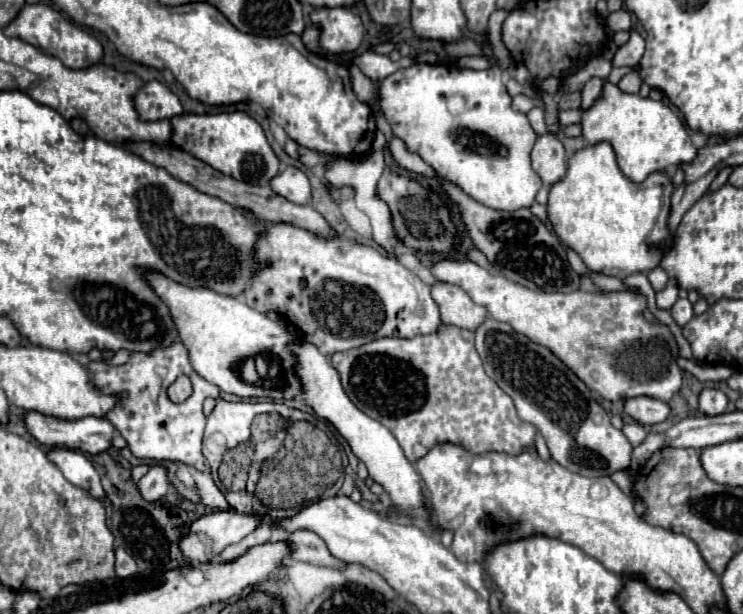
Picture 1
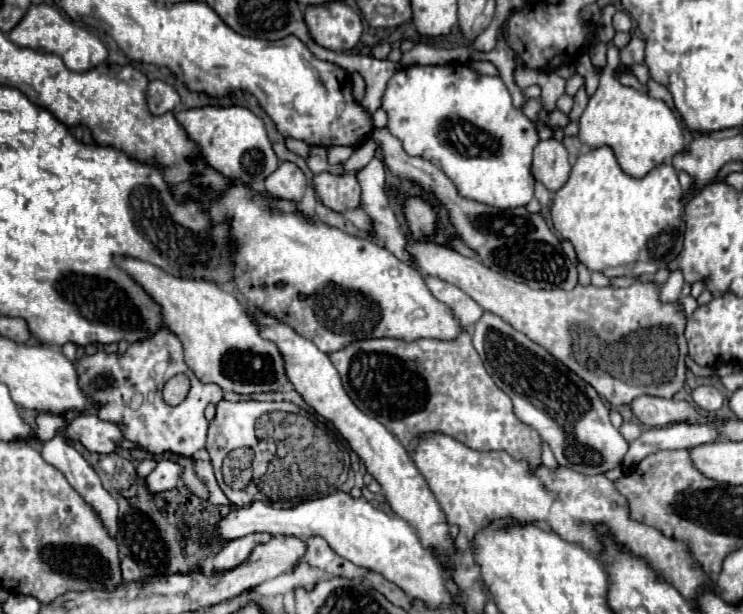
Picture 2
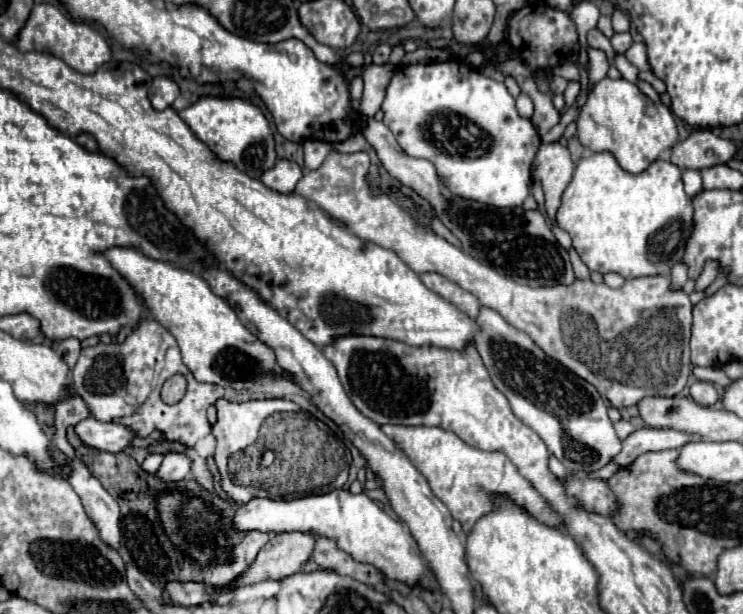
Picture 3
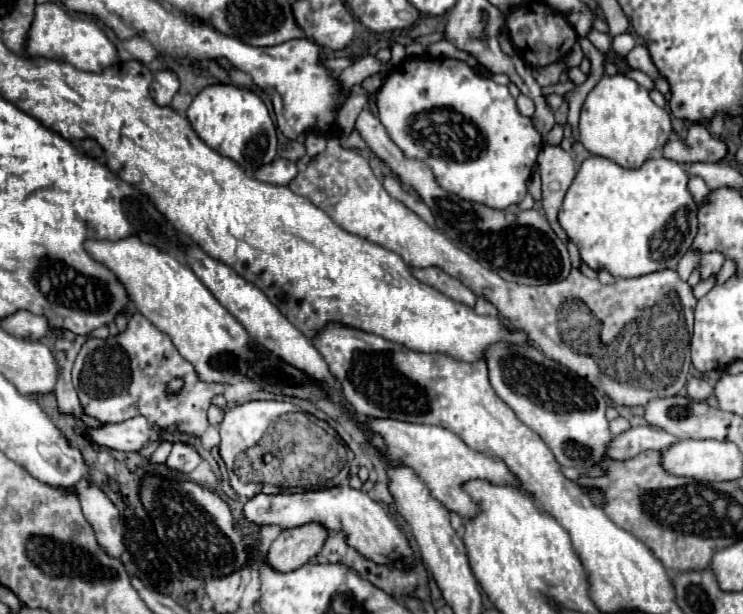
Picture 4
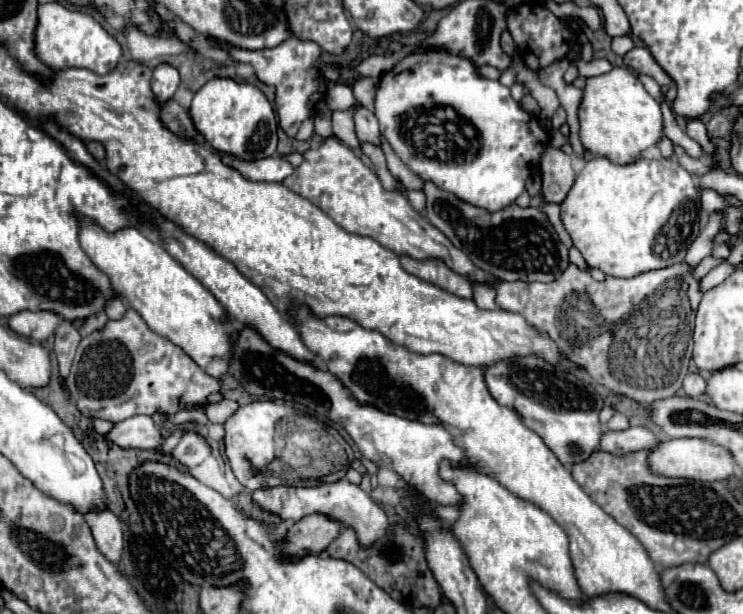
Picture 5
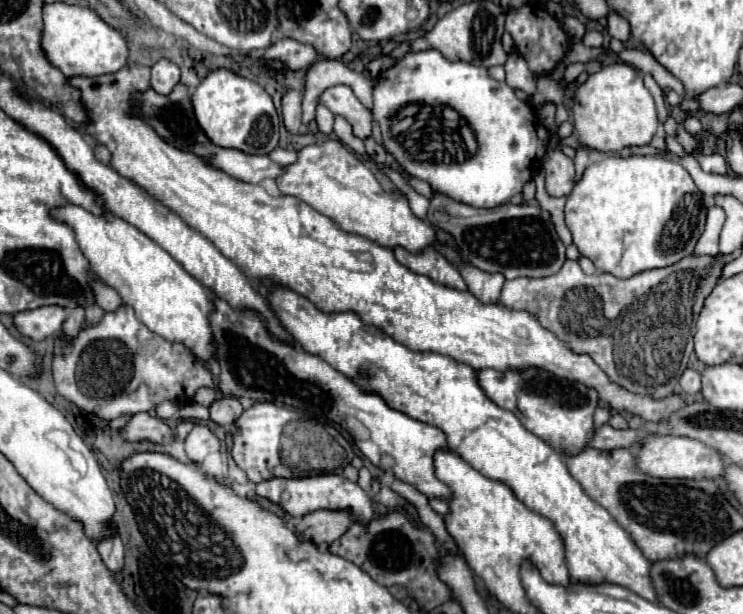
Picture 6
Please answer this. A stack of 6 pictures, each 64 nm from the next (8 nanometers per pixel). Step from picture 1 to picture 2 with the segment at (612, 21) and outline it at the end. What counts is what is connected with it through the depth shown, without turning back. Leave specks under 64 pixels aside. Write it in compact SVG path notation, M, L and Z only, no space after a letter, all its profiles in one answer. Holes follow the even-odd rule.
M620 10L614 14L614 30L616 32L628 32L630 26L632 26L632 22L630 22L630 16L626 12Z

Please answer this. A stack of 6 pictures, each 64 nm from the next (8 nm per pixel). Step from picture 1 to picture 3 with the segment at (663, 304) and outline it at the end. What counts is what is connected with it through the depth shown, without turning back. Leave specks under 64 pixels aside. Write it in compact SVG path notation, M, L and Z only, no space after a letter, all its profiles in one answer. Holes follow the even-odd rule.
M678 262L678 264L672 268L670 276L672 276L672 286L674 286L674 288L684 286L686 280L688 280L688 266L686 266L684 262Z

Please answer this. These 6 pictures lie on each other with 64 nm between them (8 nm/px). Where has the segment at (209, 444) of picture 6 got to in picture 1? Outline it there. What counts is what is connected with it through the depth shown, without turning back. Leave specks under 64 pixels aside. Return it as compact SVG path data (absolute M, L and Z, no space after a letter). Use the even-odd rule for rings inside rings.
M160 464L152 466L150 472L138 482L138 488L140 488L140 494L148 500L148 502L156 502L160 500L166 492L172 490L170 486L170 480L168 480L168 470Z

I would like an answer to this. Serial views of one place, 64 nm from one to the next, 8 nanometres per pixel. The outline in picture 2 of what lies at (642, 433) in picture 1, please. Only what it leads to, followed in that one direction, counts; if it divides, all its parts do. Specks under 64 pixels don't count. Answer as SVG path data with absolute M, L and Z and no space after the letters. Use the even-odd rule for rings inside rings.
M624 422L620 428L618 428L618 432L628 440L628 442L632 442L632 440L636 440L638 436L640 436L640 432L642 432L642 428L638 426L638 424L632 424L632 422Z

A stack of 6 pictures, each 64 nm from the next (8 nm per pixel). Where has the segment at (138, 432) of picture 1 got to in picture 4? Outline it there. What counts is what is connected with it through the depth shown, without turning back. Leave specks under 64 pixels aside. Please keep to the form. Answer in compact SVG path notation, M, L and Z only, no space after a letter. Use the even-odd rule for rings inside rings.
M134 312L128 318L124 332L108 336L106 340L94 336L86 338L72 368L72 384L78 392L84 414L104 424L124 422L132 416L146 416L150 424L162 428L178 424L178 430L194 436L206 432L206 410L210 408L210 400L224 392L222 384L202 382L192 364L178 354L168 334L160 332L140 312ZM174 378L184 380L184 386L178 392L168 390L168 382Z

